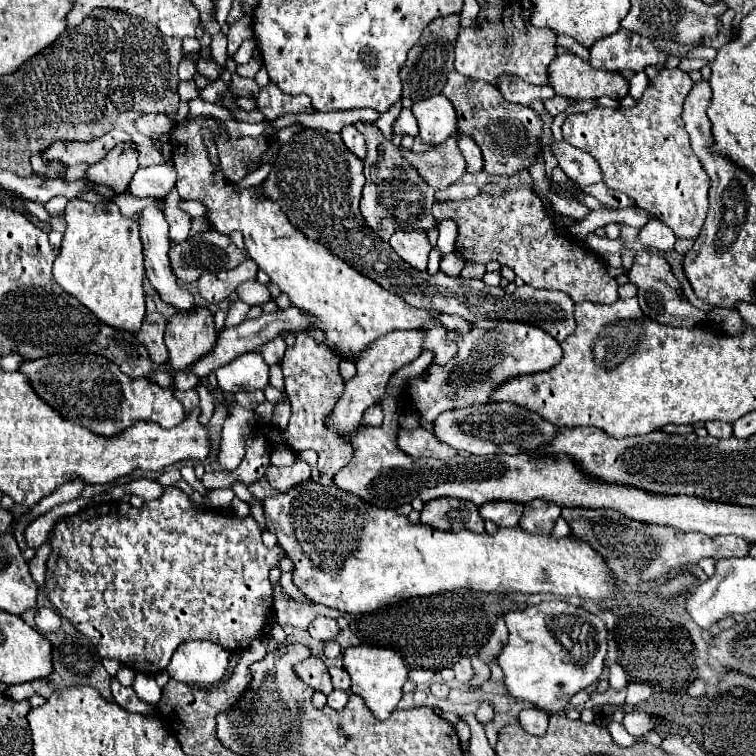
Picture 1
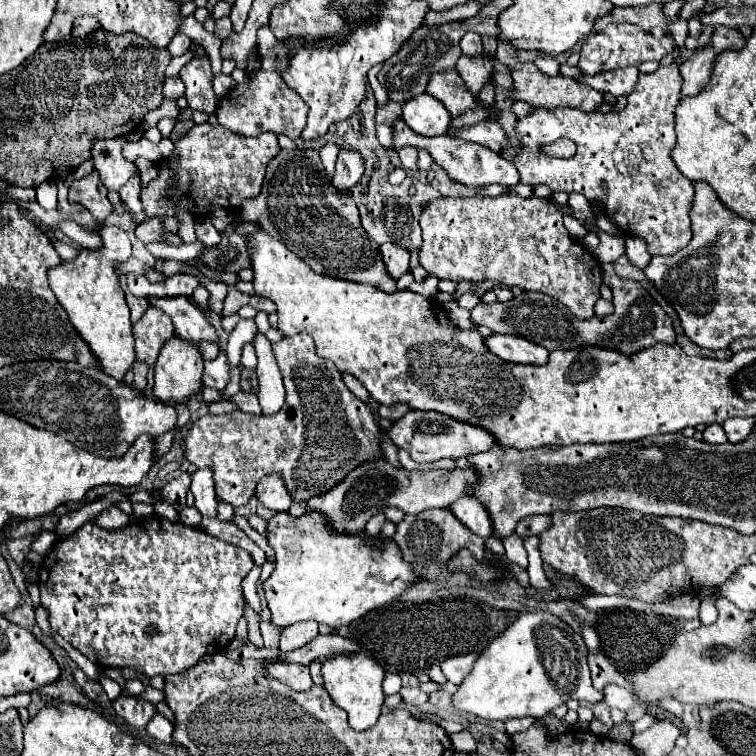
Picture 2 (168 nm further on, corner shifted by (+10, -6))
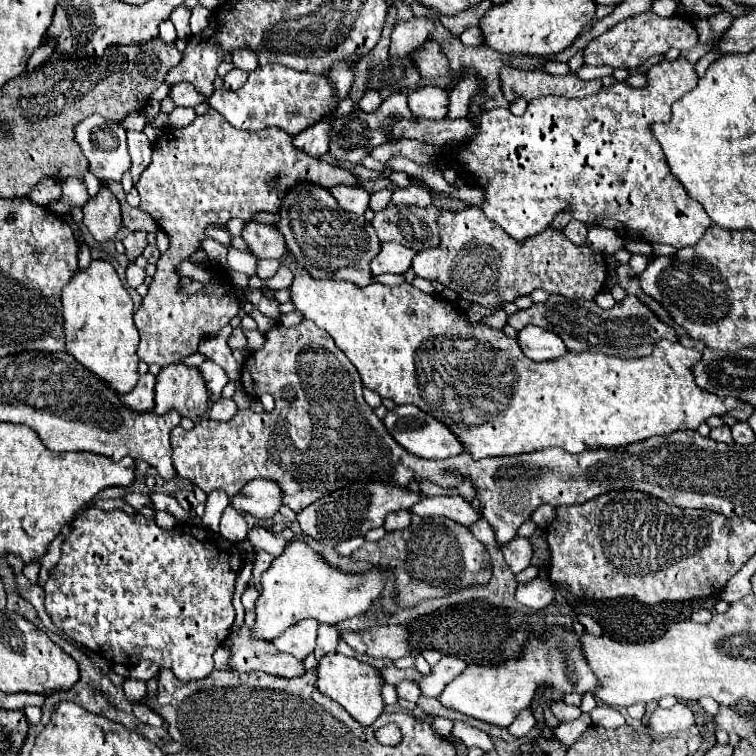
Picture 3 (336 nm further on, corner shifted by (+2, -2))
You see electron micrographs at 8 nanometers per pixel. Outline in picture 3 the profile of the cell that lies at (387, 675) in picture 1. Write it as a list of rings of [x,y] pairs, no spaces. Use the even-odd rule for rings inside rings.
[[[327,654],[319,660],[319,678],[317,688],[341,704],[361,726],[371,726],[379,714],[385,708],[381,688],[383,688],[383,676],[377,668],[373,668],[367,662],[361,662],[357,658],[347,658],[343,654]]]

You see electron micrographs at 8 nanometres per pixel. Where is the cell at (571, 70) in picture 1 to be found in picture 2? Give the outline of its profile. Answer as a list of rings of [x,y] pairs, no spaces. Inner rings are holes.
[[[503,38],[497,39],[496,58],[501,64],[511,70],[511,76],[513,76],[513,92],[511,92],[511,98],[513,100],[523,100],[527,104],[533,104],[533,106],[541,106],[541,108],[559,108],[559,106],[569,106],[569,108],[579,108],[583,112],[593,112],[597,110],[601,104],[603,104],[603,94],[597,92],[595,88],[591,86],[585,86],[585,84],[577,84],[575,80],[571,78],[565,78],[565,76],[545,76],[541,70],[537,70],[535,64],[521,64],[517,57],[517,49],[513,48],[507,40]]]

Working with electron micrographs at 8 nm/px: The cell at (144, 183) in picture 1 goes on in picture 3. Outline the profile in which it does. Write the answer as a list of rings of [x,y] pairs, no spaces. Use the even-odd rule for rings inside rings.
[[[93,114],[75,128],[75,140],[89,160],[91,172],[101,182],[119,182],[131,168],[125,128],[121,124],[105,122],[99,114]]]

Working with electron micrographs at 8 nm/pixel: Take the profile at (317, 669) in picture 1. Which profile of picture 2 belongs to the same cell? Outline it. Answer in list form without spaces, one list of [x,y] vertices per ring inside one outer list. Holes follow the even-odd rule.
[[[273,662],[267,666],[267,674],[281,680],[283,684],[287,684],[289,688],[301,692],[301,690],[309,690],[309,686],[313,686],[311,676],[309,676],[309,668],[303,664],[291,664],[291,662]]]

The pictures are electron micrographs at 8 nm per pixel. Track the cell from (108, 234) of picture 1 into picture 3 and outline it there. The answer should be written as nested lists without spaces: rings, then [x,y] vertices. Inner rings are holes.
[[[91,260],[91,264],[85,270],[77,270],[69,284],[63,288],[61,302],[67,352],[119,394],[133,390],[139,378],[139,332],[133,324],[133,300],[123,288],[115,268],[107,260]]]

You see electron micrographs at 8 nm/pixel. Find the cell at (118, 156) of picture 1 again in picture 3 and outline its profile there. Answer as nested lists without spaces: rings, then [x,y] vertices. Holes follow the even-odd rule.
[[[103,184],[99,194],[83,206],[83,224],[97,242],[113,240],[121,228],[121,210],[113,192]]]

